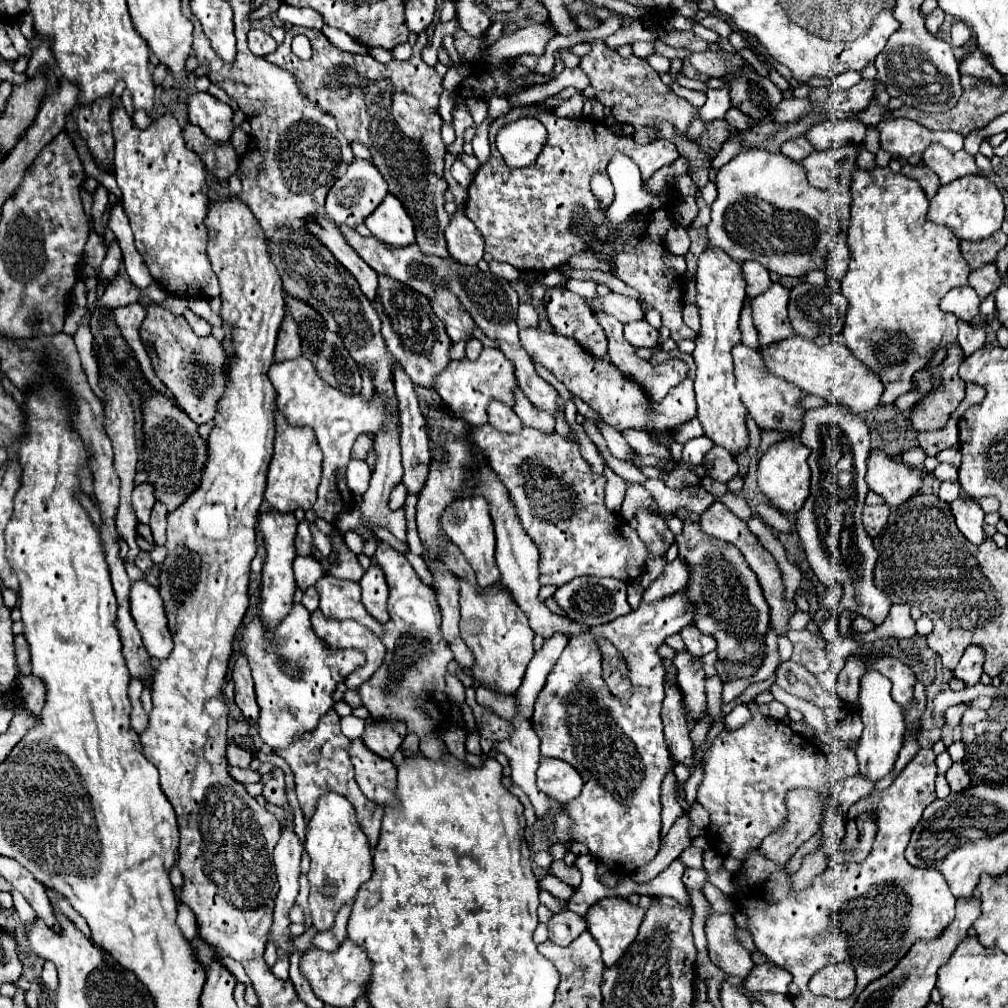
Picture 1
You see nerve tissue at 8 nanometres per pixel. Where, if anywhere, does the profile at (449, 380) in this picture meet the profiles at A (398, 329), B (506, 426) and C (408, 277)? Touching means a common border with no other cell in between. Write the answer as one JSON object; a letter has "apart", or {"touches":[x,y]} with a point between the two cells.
{"A":{"touches":[438,374]},"B":{"touches":[498,401]},"C":{"touches":[511,364]}}

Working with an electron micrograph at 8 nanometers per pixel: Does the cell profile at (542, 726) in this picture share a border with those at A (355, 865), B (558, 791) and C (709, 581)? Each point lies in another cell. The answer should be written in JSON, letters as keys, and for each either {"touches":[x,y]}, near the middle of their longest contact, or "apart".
{"A":"apart","B":{"touches":[574,769]},"C":{"touches":[692,603]}}

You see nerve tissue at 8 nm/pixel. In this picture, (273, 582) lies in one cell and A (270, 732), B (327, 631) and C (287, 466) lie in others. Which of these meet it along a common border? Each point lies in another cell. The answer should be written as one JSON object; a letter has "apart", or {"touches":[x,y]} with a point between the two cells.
{"A":{"touches":[265,622]},"B":"apart","C":{"touches":[281,511]}}

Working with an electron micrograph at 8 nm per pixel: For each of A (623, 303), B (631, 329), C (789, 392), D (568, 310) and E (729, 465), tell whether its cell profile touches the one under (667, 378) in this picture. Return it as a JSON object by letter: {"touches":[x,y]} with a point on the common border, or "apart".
{"A":{"touches":[609,314]},"B":{"touches":[626,339]},"C":"apart","D":{"touches":[602,329]},"E":"apart"}

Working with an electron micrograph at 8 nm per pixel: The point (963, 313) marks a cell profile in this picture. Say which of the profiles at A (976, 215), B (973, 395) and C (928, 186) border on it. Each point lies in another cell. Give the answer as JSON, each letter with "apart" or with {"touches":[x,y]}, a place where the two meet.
{"A":"apart","B":"apart","C":"apart"}

